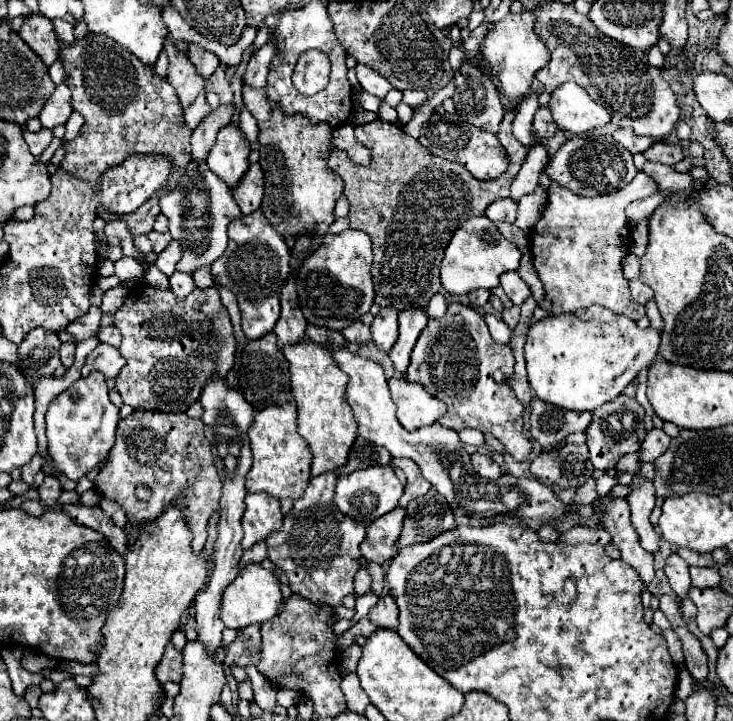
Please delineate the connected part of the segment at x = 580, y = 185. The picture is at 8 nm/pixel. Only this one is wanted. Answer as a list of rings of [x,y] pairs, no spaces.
[[[597,135],[597,137],[571,137],[567,139],[559,151],[551,157],[549,167],[545,171],[551,181],[569,189],[571,193],[595,197],[615,193],[625,187],[635,175],[637,167],[633,165],[633,157],[625,147],[619,147],[611,135]]]

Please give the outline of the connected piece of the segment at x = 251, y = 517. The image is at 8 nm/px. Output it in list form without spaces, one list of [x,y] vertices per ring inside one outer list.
[[[257,493],[245,497],[245,513],[243,513],[243,541],[241,547],[247,549],[257,541],[265,541],[265,537],[283,527],[283,513],[279,509],[279,501],[271,495]]]

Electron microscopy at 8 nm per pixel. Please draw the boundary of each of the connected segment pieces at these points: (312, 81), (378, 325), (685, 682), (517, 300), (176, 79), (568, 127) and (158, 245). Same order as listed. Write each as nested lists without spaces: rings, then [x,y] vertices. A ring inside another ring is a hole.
[[[305,51],[293,71],[293,85],[303,95],[315,95],[327,85],[329,59],[321,51]]]
[[[385,307],[371,323],[371,339],[381,351],[389,351],[397,341],[397,311]]]
[[[679,663],[677,667],[679,667],[679,687],[677,689],[683,689],[681,699],[687,699],[695,689],[695,679],[691,677],[691,673],[687,671],[687,667],[683,663]]]
[[[517,271],[503,273],[501,275],[501,287],[503,287],[505,295],[513,301],[513,305],[521,305],[531,295],[529,285],[517,275]]]
[[[169,35],[165,37],[163,51],[169,57],[169,75],[167,75],[167,81],[175,87],[181,105],[187,107],[187,105],[191,105],[195,101],[195,97],[199,95],[199,91],[205,87],[205,79],[199,77],[199,73],[195,71],[195,65],[189,61],[189,57],[185,53],[181,53],[173,45],[173,41],[171,41]]]
[[[565,83],[563,87],[559,87],[551,95],[549,109],[555,125],[561,131],[569,133],[585,133],[611,121],[609,111],[595,103],[577,83]]]
[[[151,231],[147,237],[149,237],[151,245],[153,245],[153,253],[157,253],[157,255],[171,243],[171,235],[169,235],[169,233],[157,233],[157,231]]]

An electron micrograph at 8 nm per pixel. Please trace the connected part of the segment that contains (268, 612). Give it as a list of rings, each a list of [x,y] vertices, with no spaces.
[[[251,563],[225,587],[221,597],[221,621],[231,629],[241,629],[251,623],[265,623],[267,619],[277,615],[281,601],[283,595],[273,573],[257,563]]]

